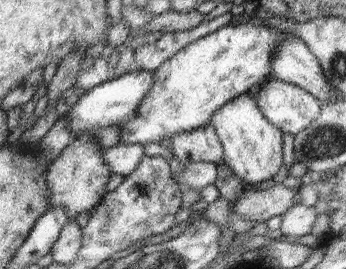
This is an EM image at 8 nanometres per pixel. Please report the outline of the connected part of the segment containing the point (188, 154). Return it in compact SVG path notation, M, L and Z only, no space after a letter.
M211 125L175 133L171 137L171 152L181 164L193 161L211 162L218 166L224 161L223 145Z

